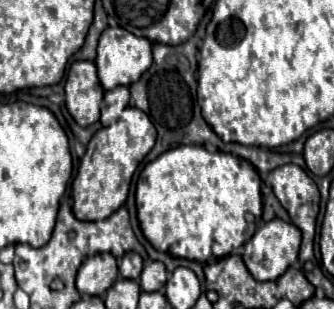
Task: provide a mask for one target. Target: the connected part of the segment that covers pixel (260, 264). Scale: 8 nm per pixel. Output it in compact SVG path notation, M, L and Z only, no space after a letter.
M272 219L244 245L244 263L256 281L278 279L298 259L300 229L294 223Z

